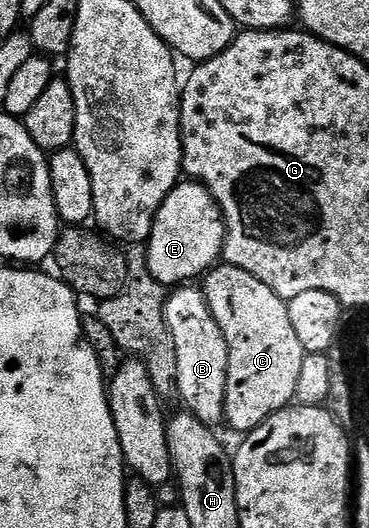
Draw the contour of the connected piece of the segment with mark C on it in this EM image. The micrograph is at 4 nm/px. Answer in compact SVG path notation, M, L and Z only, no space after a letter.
M221 262L204 280L207 306L223 332L229 355L224 419L235 431L248 434L271 413L294 403L295 378L299 378L302 371L306 352L291 326L288 303L259 278L247 270Z

